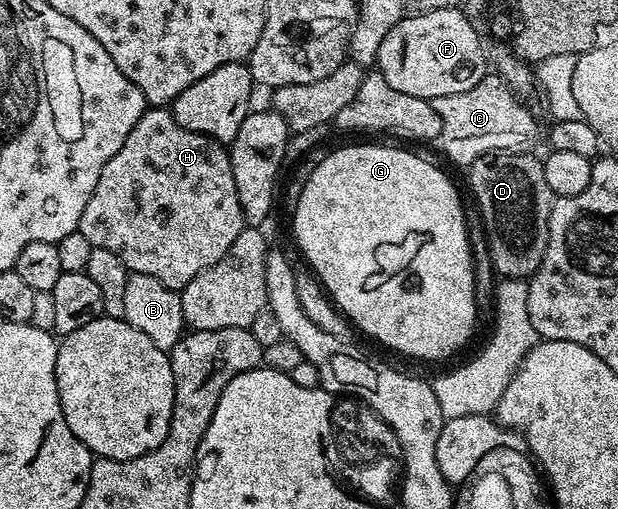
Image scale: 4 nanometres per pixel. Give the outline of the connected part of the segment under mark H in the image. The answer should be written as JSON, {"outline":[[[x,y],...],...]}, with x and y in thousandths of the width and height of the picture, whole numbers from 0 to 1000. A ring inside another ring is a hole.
{"outline":[[[241,208],[230,222],[223,246],[217,246],[217,253],[210,253],[210,269],[204,269],[204,277],[197,277],[197,293],[191,293],[191,301],[184,301],[184,308],[178,308],[178,316],[172,316],[172,324],[165,324],[165,340],[159,340],[159,363],[152,363],[152,379],[146,379],[146,395],[139,395],[139,411],[133,411],[128,454],[133,458],[133,466],[139,466],[139,473],[146,473],[149,487],[178,489],[178,497],[184,497],[184,505],[196,509],[209,534],[249,544],[256,552],[262,552],[262,560],[269,560],[277,572],[290,576],[307,552],[314,552],[314,544],[320,544],[320,536],[327,536],[340,521],[351,517],[366,499],[372,481],[379,481],[385,458],[395,454],[396,444],[392,403],[385,395],[385,371],[379,363],[375,306],[371,291],[327,261],[294,253],[294,246],[288,246],[288,238],[282,238],[277,216]]]}

